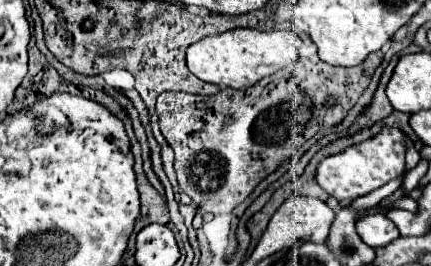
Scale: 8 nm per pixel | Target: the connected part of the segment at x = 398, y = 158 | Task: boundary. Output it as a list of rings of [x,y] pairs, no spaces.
[[[383,127],[375,137],[347,147],[341,153],[325,157],[315,171],[315,181],[333,195],[341,205],[347,205],[355,197],[367,195],[373,189],[383,187],[385,183],[403,177],[405,173],[405,141],[399,129]]]

